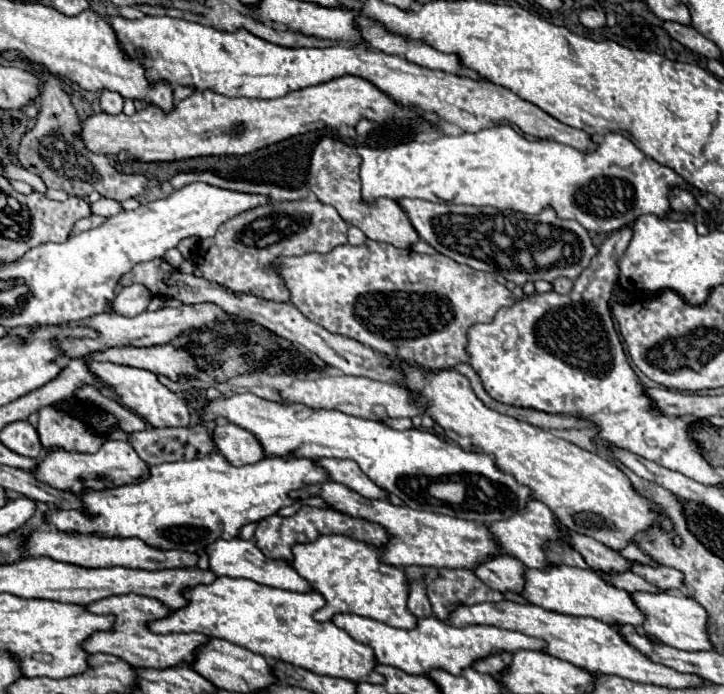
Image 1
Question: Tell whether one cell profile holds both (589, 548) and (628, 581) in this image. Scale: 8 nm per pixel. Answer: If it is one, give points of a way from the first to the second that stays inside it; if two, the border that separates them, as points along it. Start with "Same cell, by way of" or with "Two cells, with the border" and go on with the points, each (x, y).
Two cells, with the border (600, 573), (622, 573), (632, 570)

